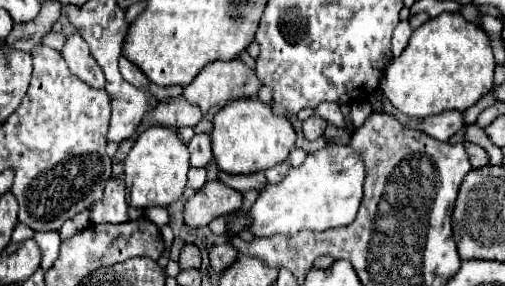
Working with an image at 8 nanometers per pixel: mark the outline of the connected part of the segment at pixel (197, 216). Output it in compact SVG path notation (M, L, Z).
M206 181L206 185L186 201L184 223L188 227L204 227L220 215L238 211L242 207L242 201L244 197L236 189L220 181Z

